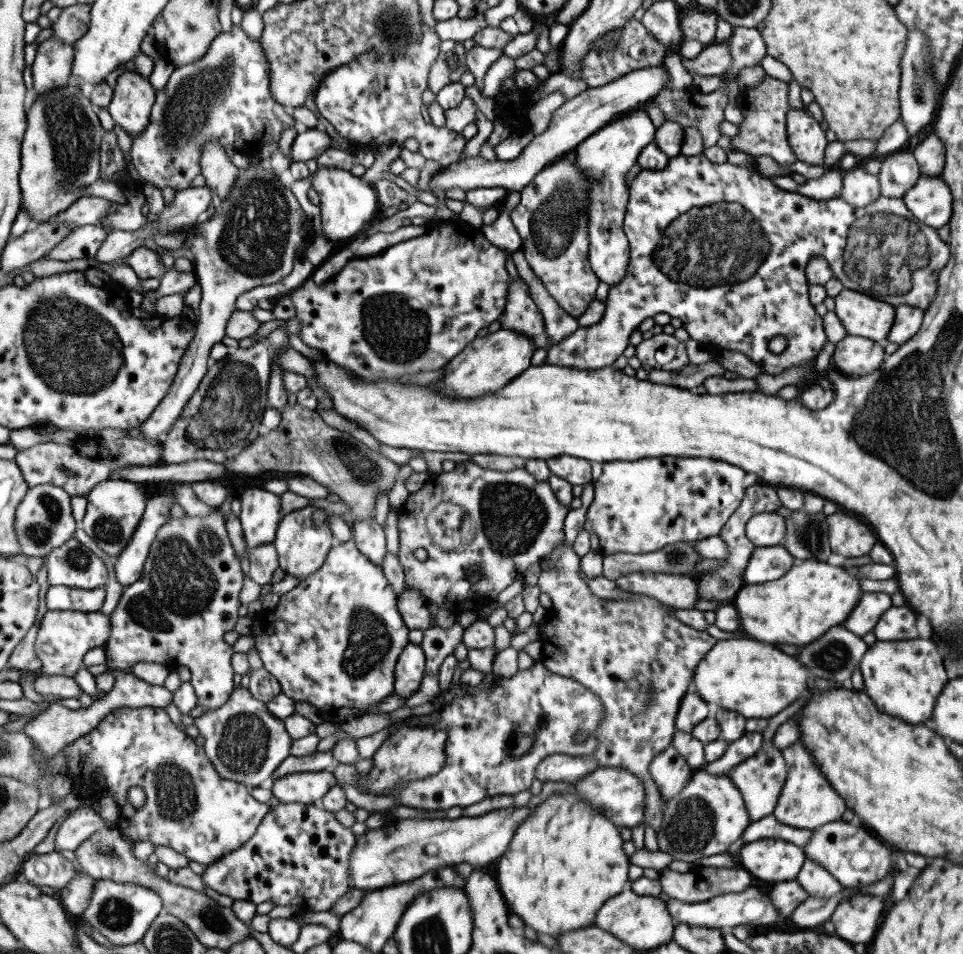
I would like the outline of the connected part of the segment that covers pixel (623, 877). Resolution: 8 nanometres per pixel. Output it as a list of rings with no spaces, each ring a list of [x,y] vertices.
[[[570,786],[567,791],[546,797],[535,806],[531,815],[519,823],[511,842],[497,859],[496,885],[505,901],[508,910],[515,913],[524,925],[535,932],[543,932],[549,936],[557,936],[567,930],[583,928],[593,922],[597,908],[623,888],[628,887],[629,861],[623,849],[623,840],[619,835],[618,826],[587,801],[575,793]]]

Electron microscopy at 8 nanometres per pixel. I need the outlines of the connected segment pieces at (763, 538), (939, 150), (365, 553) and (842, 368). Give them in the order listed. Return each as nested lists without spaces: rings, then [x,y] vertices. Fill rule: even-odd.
[[[776,513],[753,514],[744,527],[745,537],[754,547],[770,547],[782,544],[784,518]]]
[[[935,133],[929,134],[919,142],[912,151],[919,174],[927,176],[940,175],[944,165],[944,145]]]
[[[375,520],[353,523],[352,534],[358,552],[373,565],[381,567],[386,554],[386,540]]]
[[[846,334],[834,344],[830,366],[845,376],[858,377],[878,369],[885,356],[880,342]]]

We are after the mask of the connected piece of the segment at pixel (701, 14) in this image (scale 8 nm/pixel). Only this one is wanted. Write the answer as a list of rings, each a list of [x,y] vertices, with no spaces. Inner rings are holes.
[[[691,8],[679,15],[678,28],[680,29],[681,42],[694,41],[703,46],[715,42],[717,14],[712,11],[700,11]]]

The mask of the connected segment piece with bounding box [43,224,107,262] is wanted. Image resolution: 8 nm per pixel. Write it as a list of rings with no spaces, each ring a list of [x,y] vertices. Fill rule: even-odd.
[[[100,224],[80,226],[67,234],[61,242],[57,242],[43,258],[63,262],[77,258],[94,259],[106,236],[107,232]]]

